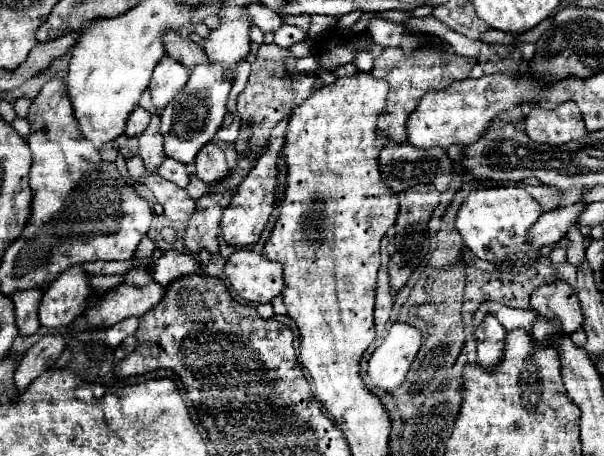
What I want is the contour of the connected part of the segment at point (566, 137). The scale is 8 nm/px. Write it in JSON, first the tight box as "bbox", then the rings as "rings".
{"bbox":[524,102,588,146],"rings":[[[562,102],[552,110],[542,106],[532,106],[530,114],[524,118],[526,136],[538,144],[562,146],[572,140],[582,138],[588,130],[584,128],[582,114],[576,102]]]}

